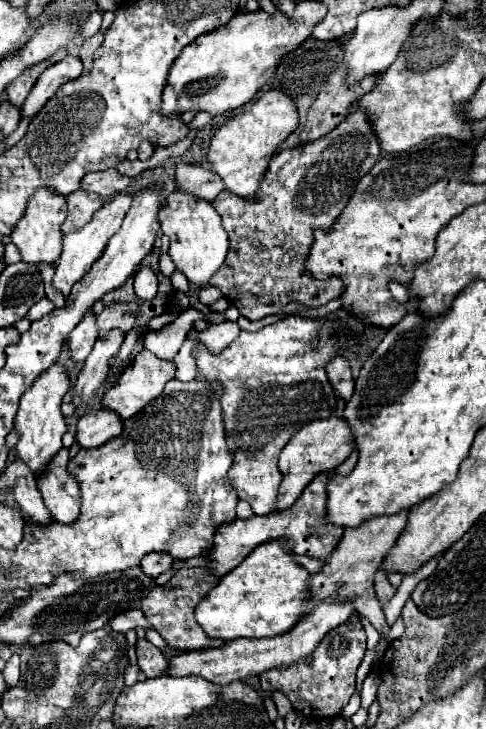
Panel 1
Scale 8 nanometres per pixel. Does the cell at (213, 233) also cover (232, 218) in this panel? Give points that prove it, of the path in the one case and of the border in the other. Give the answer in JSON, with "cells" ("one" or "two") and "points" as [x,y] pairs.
{"cells":"two","points":[[209,285],[209,280],[212,280],[215,272],[221,268],[229,251],[227,231],[223,228],[221,216],[212,207],[211,203]]}

